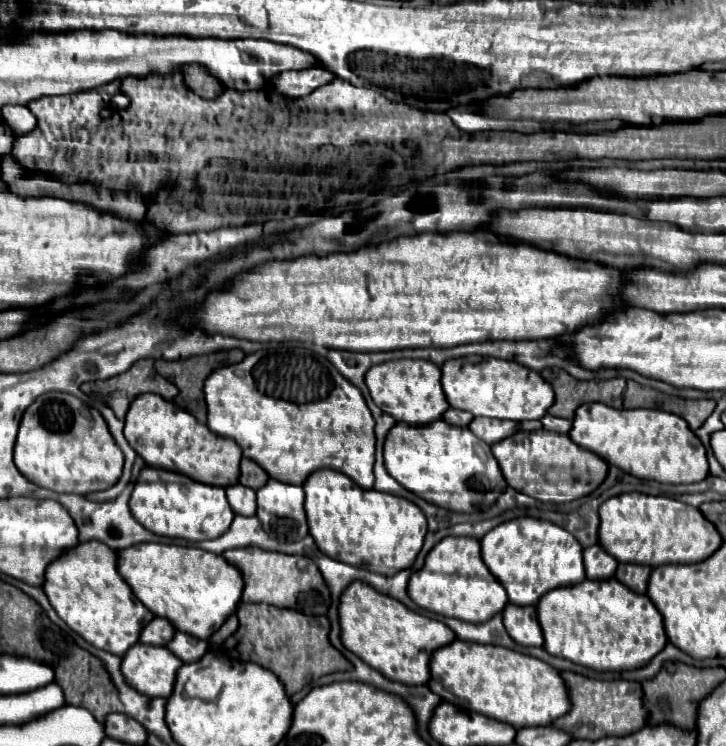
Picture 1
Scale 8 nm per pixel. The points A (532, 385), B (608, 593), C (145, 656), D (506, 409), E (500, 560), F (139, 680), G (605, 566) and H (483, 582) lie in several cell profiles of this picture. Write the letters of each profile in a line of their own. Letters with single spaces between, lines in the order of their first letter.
A D
B
C F
E
G
H

